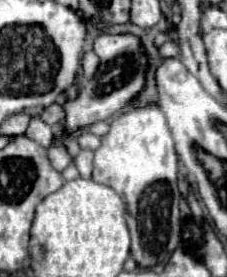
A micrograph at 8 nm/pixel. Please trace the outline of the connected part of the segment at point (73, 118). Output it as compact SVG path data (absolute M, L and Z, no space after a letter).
M98 35L94 39L94 53L100 57L98 71L86 85L78 91L76 99L66 101L64 107L64 119L60 123L60 129L54 133L54 143L48 147L48 159L56 171L64 171L72 157L66 147L66 137L70 137L76 131L86 131L90 125L98 121L106 121L112 113L126 107L144 87L144 73L146 73L146 53L138 43L138 37L134 35Z

